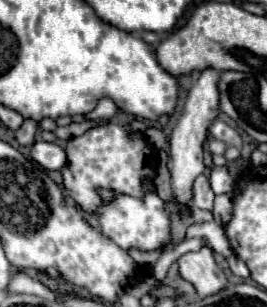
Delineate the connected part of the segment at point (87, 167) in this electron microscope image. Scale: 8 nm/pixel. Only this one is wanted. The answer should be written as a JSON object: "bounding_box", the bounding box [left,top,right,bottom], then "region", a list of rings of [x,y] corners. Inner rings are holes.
{"bounding_box":[62,123,150,215],"region":[[[104,123],[86,131],[80,137],[68,139],[66,155],[68,163],[62,167],[62,183],[68,197],[88,215],[98,215],[98,205],[102,205],[102,197],[98,197],[98,189],[110,189],[114,193],[126,193],[132,197],[146,197],[144,183],[150,181],[148,169],[148,141],[142,133],[132,133],[116,123]]]}

